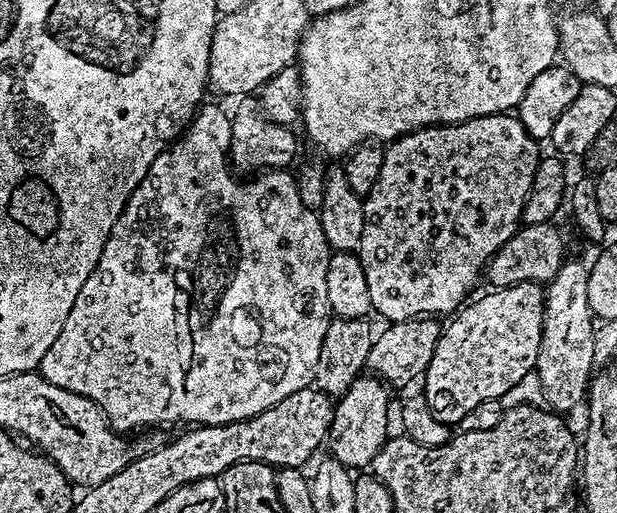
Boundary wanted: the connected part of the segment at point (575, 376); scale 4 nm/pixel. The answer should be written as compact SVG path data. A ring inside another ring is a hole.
M569 258L558 269L556 276L549 279L543 288L544 316L542 317L542 341L538 349L534 373L540 379L540 394L543 402L557 413L572 411L576 406L585 402L588 394L588 385L594 374L592 365L593 342L591 331L594 316L588 298L586 297L586 281L588 280L588 267L580 264L578 260Z

